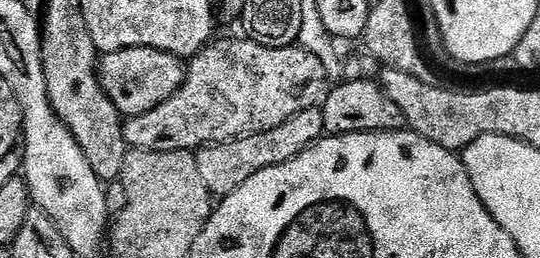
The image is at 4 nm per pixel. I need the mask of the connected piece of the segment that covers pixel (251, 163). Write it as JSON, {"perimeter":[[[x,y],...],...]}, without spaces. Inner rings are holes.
{"perimeter":[[[320,108],[299,111],[299,115],[266,133],[256,133],[235,141],[214,143],[196,150],[199,175],[203,175],[203,183],[207,183],[209,192],[214,198],[224,199],[231,196],[239,187],[243,187],[243,183],[247,183],[251,175],[267,167],[275,167],[295,159],[304,149],[310,149],[324,136],[326,136],[325,124]]]}

